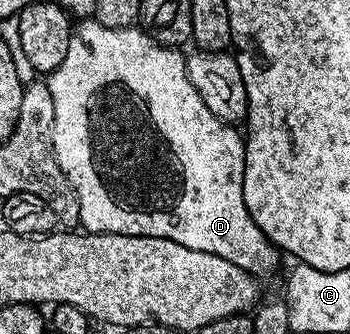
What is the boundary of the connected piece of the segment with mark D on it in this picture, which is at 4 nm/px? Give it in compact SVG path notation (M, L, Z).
M96 20L89 21L82 22L79 26L77 23L73 27L68 40L68 56L64 56L64 60L48 76L54 109L54 159L60 164L64 176L70 182L70 189L78 200L81 229L91 234L127 234L176 240L176 244L184 244L184 248L224 256L224 260L232 260L232 264L255 276L261 275L261 270L272 269L280 257L279 251L260 232L244 204L246 147L243 135L239 131L237 134L234 131L237 129L231 123L221 122L216 116L212 116L212 112L208 112L208 104L200 100L200 92L196 92L192 80L188 80L186 75L186 54L173 46L162 46L142 28L105 26Z

